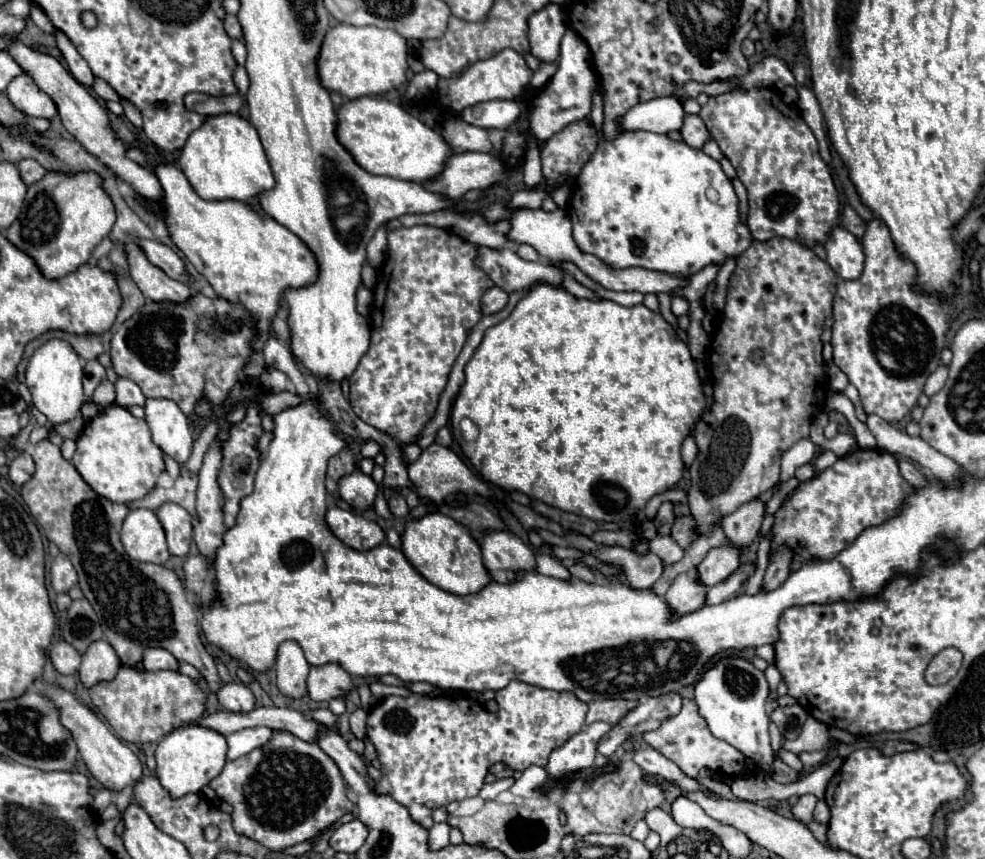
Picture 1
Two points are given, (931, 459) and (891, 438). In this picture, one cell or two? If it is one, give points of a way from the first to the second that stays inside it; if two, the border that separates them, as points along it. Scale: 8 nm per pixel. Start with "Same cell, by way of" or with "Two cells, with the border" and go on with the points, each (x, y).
Same cell, by way of (914, 443)

